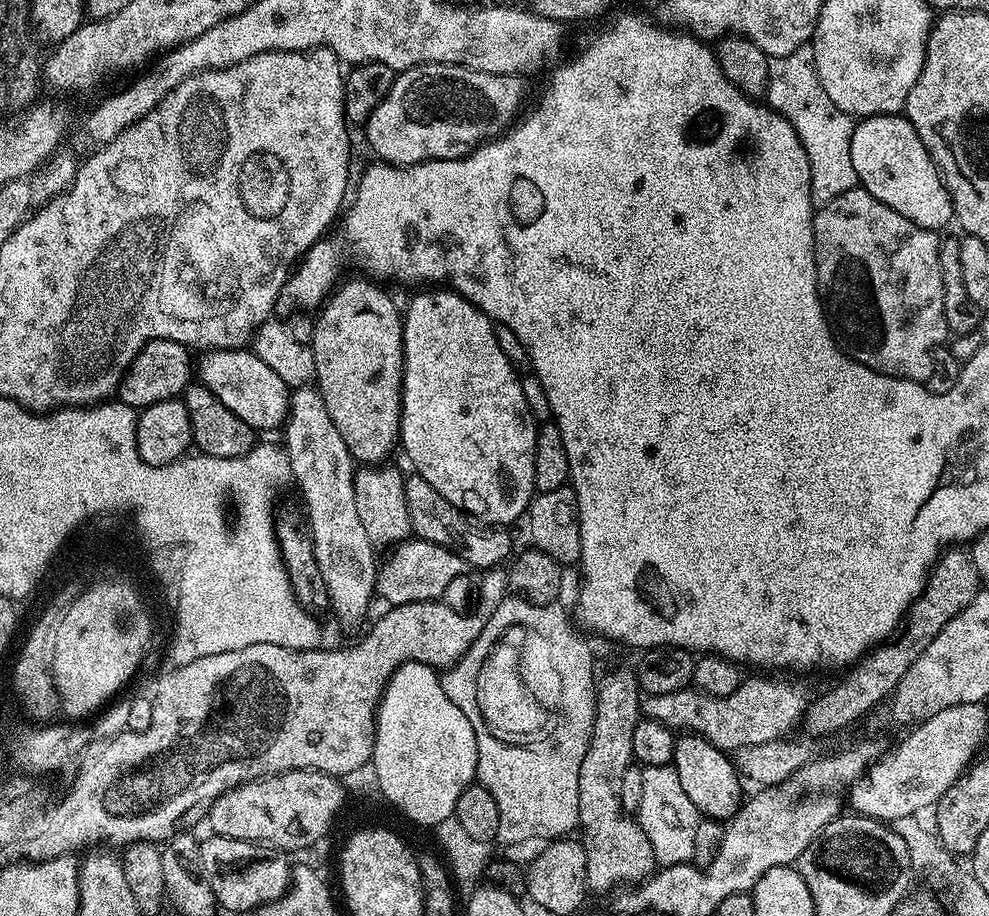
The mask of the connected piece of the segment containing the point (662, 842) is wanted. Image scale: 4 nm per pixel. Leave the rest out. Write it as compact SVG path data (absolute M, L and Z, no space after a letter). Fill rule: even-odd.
M664 770L653 775L647 785L647 794L642 798L638 822L650 838L654 848L657 865L686 864L692 860L694 854L694 830L698 830L698 822L702 819L700 811L686 798L686 790L678 782L675 770Z

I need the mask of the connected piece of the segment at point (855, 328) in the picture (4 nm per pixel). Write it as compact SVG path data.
M859 186L819 205L812 218L812 233L816 247L816 288L824 304L824 315L843 351L876 372L927 382L932 353L950 336L946 310L942 310L942 270L938 266L941 237L933 229L902 218L902 214L890 210L890 206L878 202L874 194Z

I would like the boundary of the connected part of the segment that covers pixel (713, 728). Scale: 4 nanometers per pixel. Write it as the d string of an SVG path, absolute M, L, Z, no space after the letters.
M756 674L745 678L734 694L711 696L695 686L673 690L670 694L645 695L640 711L654 722L671 728L677 734L695 734L706 738L723 752L734 754L746 746L785 739L792 727L803 721L808 711L808 688L792 674Z

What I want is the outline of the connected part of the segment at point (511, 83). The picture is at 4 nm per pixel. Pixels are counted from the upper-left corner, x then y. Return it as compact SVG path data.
M457 64L405 68L393 79L384 101L370 114L366 125L368 144L381 161L397 166L467 156L513 123L524 96L522 81L520 76L486 74Z

